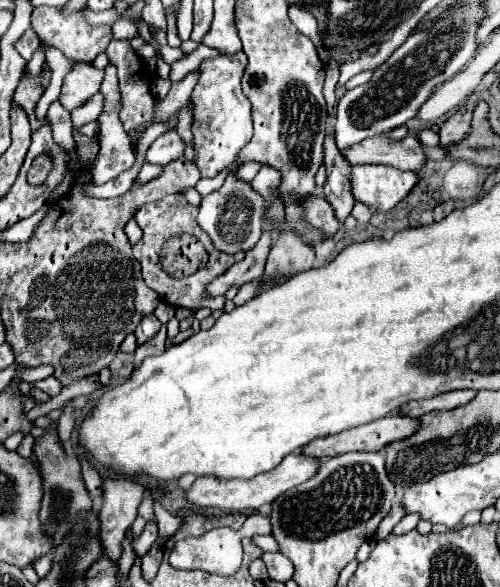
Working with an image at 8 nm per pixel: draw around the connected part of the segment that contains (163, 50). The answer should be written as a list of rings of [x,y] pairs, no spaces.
[[[147,37],[145,39],[149,45],[153,45],[155,49],[159,49],[159,53],[163,55],[163,61],[167,63],[167,65],[173,65],[175,61],[181,61],[183,57],[185,57],[185,53],[179,49],[179,47],[169,47],[169,45],[157,45],[157,41],[153,41],[151,37]]]

